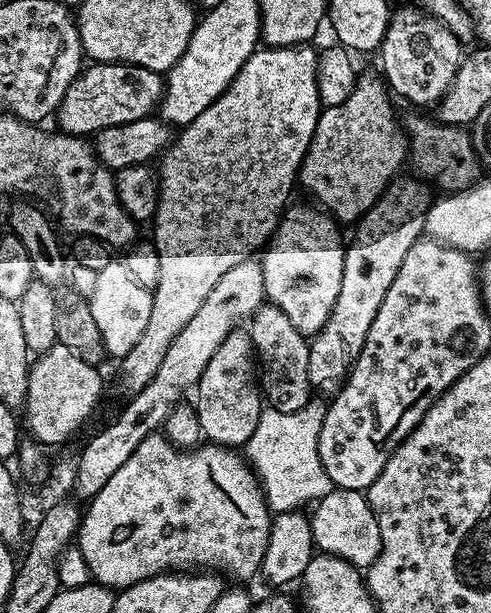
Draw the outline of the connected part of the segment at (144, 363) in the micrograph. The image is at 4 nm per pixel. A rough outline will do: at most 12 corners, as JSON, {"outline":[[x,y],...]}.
{"outline":[[311,44],[256,48],[159,158],[142,391],[263,250],[322,108]]}

